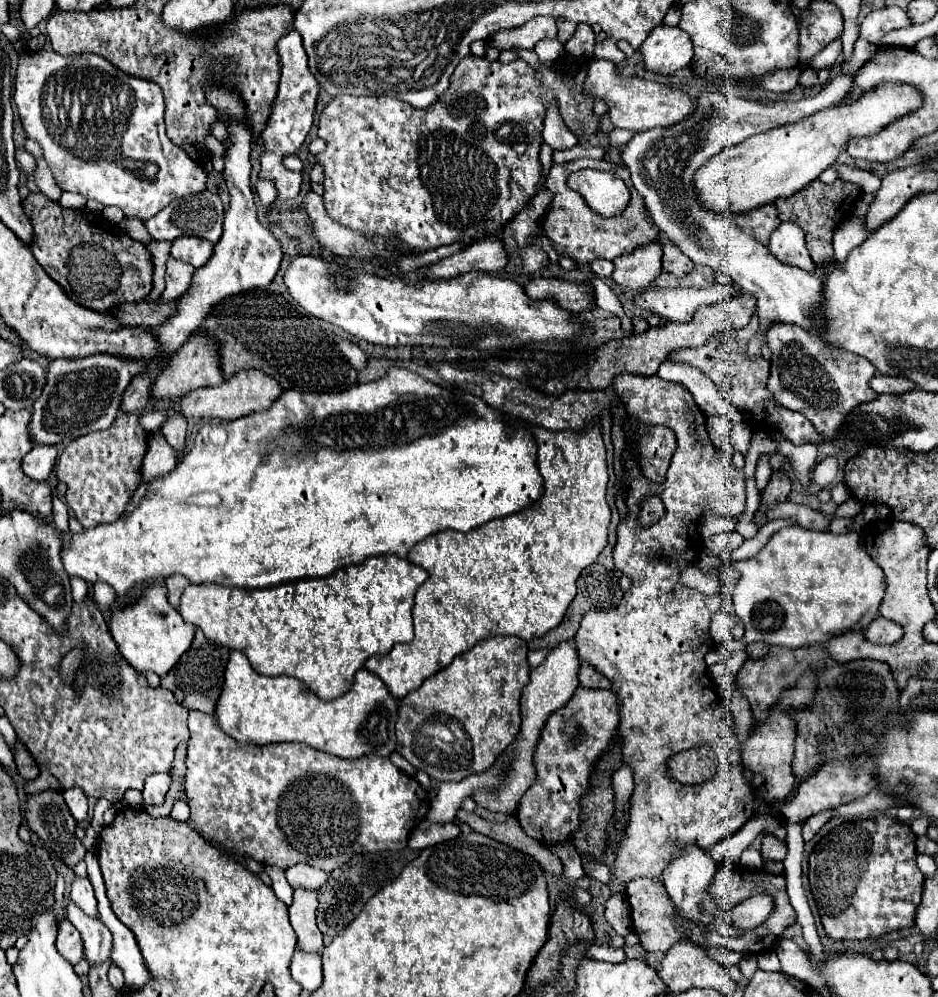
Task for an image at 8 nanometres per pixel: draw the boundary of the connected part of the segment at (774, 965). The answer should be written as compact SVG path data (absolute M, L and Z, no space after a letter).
M767 951L767 953L759 953L759 967L763 971L781 971L781 965L779 965L779 959L773 951Z

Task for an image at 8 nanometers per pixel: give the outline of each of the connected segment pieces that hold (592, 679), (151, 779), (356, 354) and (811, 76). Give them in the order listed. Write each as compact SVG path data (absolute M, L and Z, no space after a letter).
M581 663L579 667L579 685L587 689L611 689L611 681L597 673L589 663Z
M153 773L145 781L143 789L143 805L161 805L169 791L171 777L167 773Z
M335 337L335 341L337 341L341 353L349 359L349 363L351 363L357 371L363 371L363 369L367 367L367 355L365 355L357 345L353 345L353 343L345 341L345 339L339 339L339 337Z
M805 69L799 75L801 85L821 85L827 81L827 71L823 69Z

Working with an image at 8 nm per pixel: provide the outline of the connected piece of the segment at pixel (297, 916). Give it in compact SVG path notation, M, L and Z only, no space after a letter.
M293 889L293 903L289 907L291 925L297 933L297 945L307 953L319 953L323 949L323 935L315 923L315 911L319 907L317 889Z

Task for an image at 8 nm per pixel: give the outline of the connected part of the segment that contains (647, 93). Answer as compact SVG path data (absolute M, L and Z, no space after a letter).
M591 57L587 61L587 79L585 79L583 93L593 101L603 101L609 107L609 119L615 127L631 129L637 133L653 127L675 125L683 117L687 117L691 109L695 109L695 97L689 97L675 87L641 79L637 75L625 77L617 71L613 61L605 61L597 57Z

